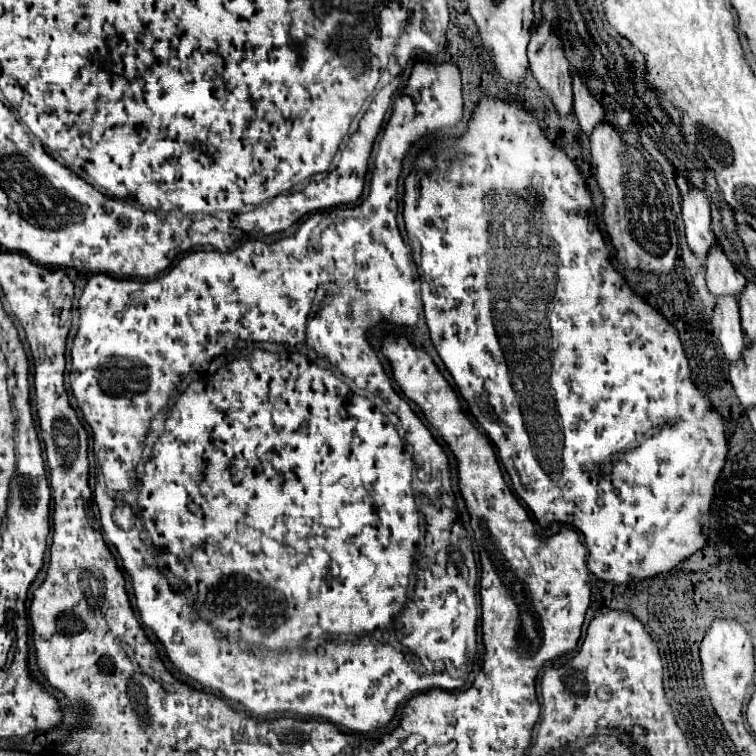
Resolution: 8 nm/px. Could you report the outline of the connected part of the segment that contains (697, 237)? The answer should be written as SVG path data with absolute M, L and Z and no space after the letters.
M689 187L689 193L683 195L683 221L687 245L691 253L699 259L699 263L705 265L709 249L715 245L715 237L711 233L709 199L703 191Z

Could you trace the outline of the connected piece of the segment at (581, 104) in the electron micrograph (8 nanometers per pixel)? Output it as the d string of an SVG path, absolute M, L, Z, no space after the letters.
M573 75L573 111L579 121L581 131L589 137L595 129L595 125L605 121L605 111L597 103L597 99L589 93L589 89L583 85L579 75Z

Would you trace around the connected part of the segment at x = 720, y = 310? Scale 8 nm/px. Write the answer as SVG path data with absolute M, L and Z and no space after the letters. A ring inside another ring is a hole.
M721 299L721 303L717 303L717 307L715 307L711 325L713 325L713 335L719 339L725 357L731 363L741 361L743 351L747 347L747 339L741 331L741 323L739 323L737 299Z

